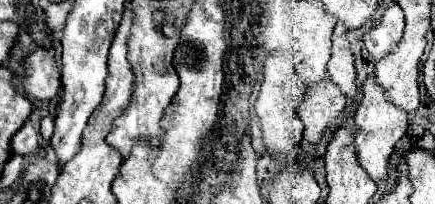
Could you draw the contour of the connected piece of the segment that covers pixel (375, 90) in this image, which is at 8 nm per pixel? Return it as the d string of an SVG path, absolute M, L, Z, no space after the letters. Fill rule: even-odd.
M368 78L362 86L364 98L362 104L356 110L354 122L356 122L356 136L354 136L354 148L356 148L356 156L360 166L364 168L364 172L382 188L388 180L388 158L394 150L394 144L404 136L404 132L408 130L408 116L406 112L402 112L400 108L394 108L394 104L390 104L382 92L382 88L378 88L378 82Z

